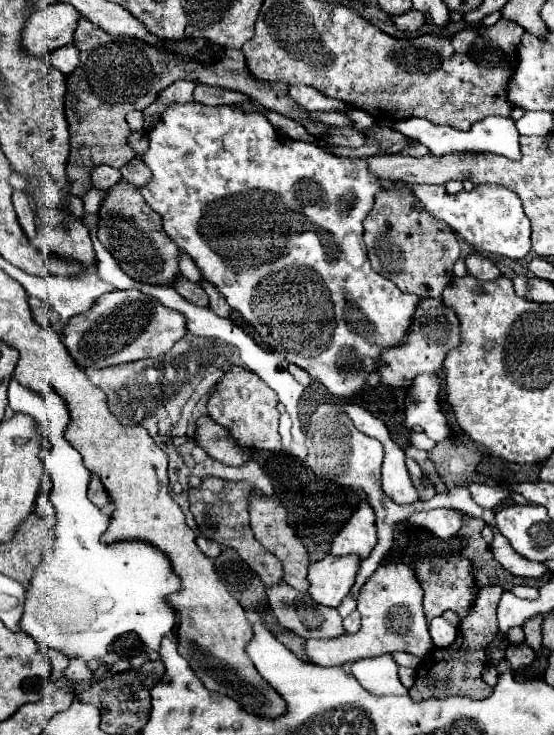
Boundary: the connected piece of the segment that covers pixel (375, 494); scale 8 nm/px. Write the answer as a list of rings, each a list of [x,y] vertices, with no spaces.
[[[323,403],[317,407],[317,411],[311,415],[309,421],[309,429],[307,429],[307,467],[321,479],[329,479],[335,481],[339,485],[345,487],[355,487],[361,489],[375,513],[377,513],[377,545],[371,551],[371,555],[361,563],[361,575],[357,577],[355,585],[353,585],[353,597],[357,595],[357,591],[361,589],[361,585],[367,581],[367,577],[379,567],[379,563],[385,559],[385,555],[389,553],[391,545],[393,545],[393,525],[397,525],[399,521],[405,521],[409,515],[419,513],[419,511],[429,511],[429,509],[437,509],[437,507],[447,507],[447,509],[459,509],[471,517],[479,517],[485,521],[487,527],[491,527],[493,533],[499,533],[497,525],[495,525],[495,513],[493,511],[485,511],[483,507],[479,507],[473,499],[467,487],[453,487],[451,491],[447,491],[445,495],[435,495],[429,501],[415,501],[411,505],[399,505],[395,503],[389,495],[385,495],[385,491],[381,489],[381,463],[383,463],[383,445],[377,439],[371,439],[367,435],[363,435],[361,431],[355,429],[353,421],[347,417],[347,413],[343,409],[339,409],[333,403]]]

